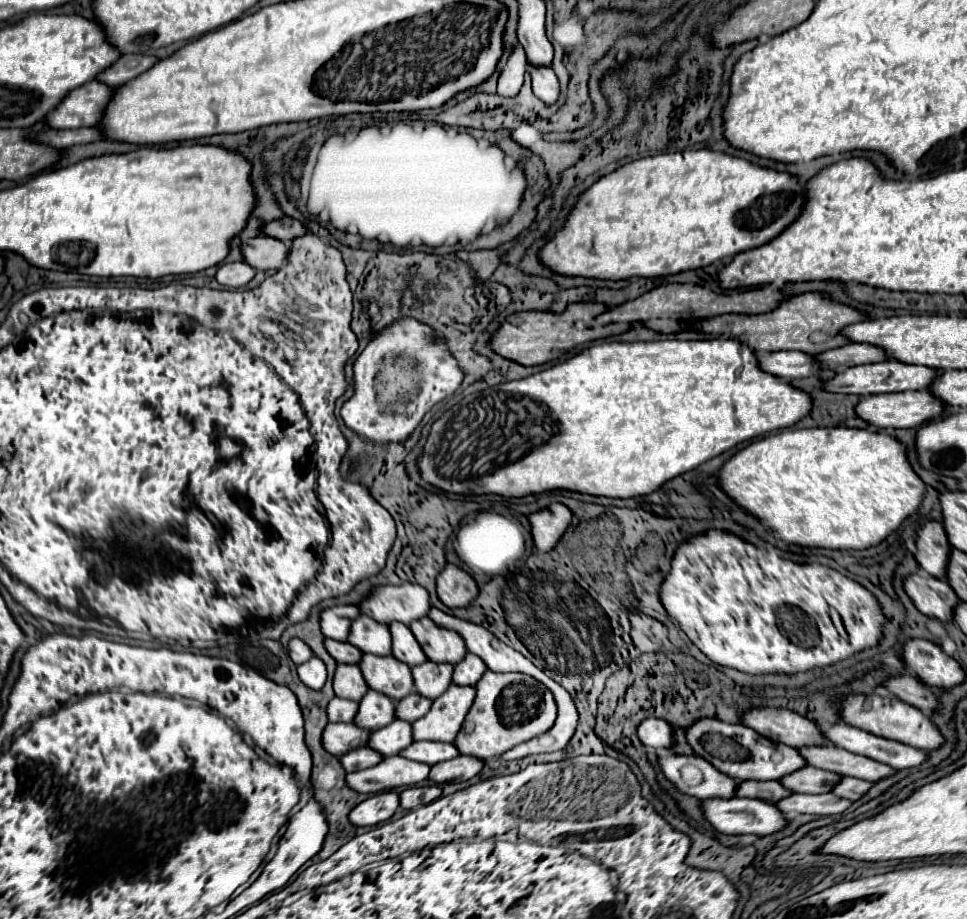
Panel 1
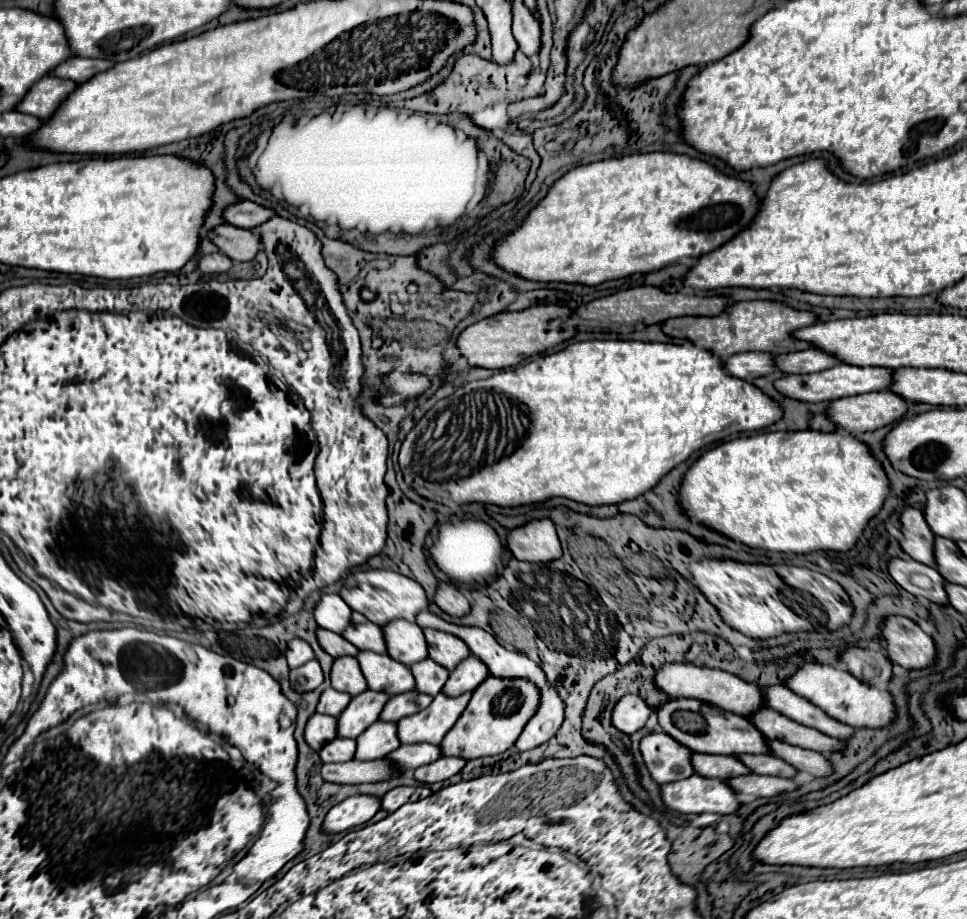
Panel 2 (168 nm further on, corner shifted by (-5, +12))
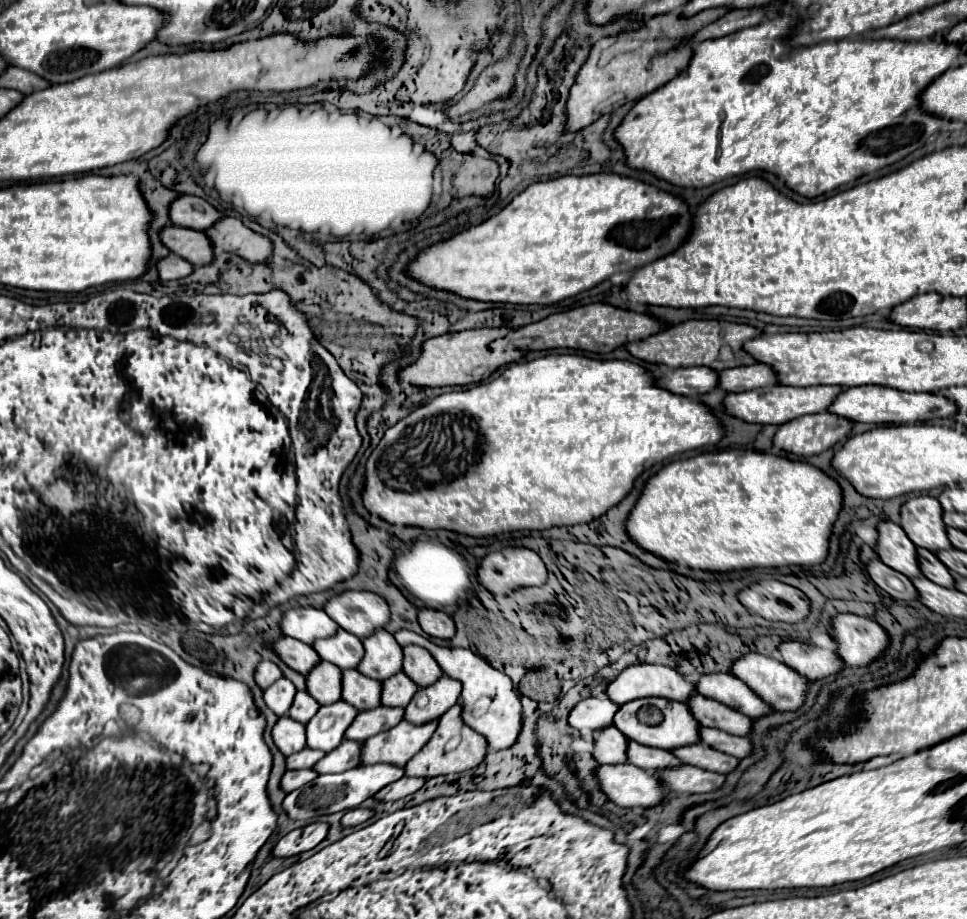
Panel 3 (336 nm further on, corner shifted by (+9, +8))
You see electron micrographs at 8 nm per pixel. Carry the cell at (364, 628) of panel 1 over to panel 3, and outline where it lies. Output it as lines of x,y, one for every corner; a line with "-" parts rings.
342,628
338,630
338,634
334,638
322,638
316,644
312,644
312,648
320,656
320,660
332,662
342,670
356,668
364,656
362,642
354,634
350,634

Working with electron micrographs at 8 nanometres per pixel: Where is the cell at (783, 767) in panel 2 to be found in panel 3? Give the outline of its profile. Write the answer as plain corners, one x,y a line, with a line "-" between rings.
700,742
694,746
680,746
678,750
670,750
670,752
684,764
698,766
702,770
710,770
718,774
728,774
730,770
736,768
736,762
738,762
738,758
718,752
714,748
710,750
710,746
702,746

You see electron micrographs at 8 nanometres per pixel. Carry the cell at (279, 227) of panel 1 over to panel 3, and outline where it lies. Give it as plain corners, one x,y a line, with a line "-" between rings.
180,196
168,206
168,216
174,226
182,226
197,231
204,231
212,226
216,218
222,218
218,210
214,210
204,198
196,196

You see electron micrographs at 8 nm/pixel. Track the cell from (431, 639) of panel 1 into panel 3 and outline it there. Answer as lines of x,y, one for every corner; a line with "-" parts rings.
406,646
402,652
404,652
402,670
420,688
434,684
442,676
442,670
438,668
436,660
430,656
430,652
422,650
420,646

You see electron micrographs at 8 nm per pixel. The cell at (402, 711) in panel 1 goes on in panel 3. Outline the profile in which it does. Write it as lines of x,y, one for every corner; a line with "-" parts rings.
378,706
376,710
366,710
360,712
358,718
350,724
350,730
346,730
346,740
356,740
364,742
372,738
378,732
390,730
390,726
396,726
404,716
402,708
388,708
388,706

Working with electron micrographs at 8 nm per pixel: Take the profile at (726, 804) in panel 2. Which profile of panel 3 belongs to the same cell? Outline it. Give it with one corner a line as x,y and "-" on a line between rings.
600,764
594,768
598,788
622,808
648,808
664,800
664,788
646,770
632,764

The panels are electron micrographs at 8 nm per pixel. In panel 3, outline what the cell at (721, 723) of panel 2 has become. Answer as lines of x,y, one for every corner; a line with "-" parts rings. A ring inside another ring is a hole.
640,698
640,700
632,700
620,706
620,710
614,714
614,726
626,734
628,740
634,740
638,744
644,746
654,746
654,748
662,748
662,750
674,750
678,746
688,746
688,744
696,744
698,742
698,728
700,724
696,722
696,718
690,714
688,706
684,706
682,702
674,702
674,700
666,700
666,698
-
644,704
652,704
662,712
662,722
656,726
646,726
640,724
636,718
636,712
640,706

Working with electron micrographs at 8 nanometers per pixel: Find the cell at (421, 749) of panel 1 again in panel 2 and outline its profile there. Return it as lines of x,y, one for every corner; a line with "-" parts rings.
416,742
412,746
400,746
388,758
392,758
402,772
408,772
408,770
416,770
422,764
434,762
440,756
442,756
440,746
432,746
430,742

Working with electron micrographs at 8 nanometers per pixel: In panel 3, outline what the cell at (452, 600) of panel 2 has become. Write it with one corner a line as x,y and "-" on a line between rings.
422,608
418,612
418,622
420,622
422,630
432,638
448,640
454,636
454,630
456,630
450,616
446,616
444,612
438,612
438,610
430,610
430,608

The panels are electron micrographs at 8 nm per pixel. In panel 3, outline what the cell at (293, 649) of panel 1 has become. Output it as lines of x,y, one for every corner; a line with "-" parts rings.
270,660
260,662
260,664
256,666
256,672
254,672
254,680
256,680
256,684
258,684
262,690
266,690
266,688
268,688
272,682
276,682
280,676
282,676
280,668
278,668
274,662
270,662

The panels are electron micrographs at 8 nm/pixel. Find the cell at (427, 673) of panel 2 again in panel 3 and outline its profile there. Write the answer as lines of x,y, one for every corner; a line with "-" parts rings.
398,672
382,682
382,706
406,706
416,690
418,686
404,672

